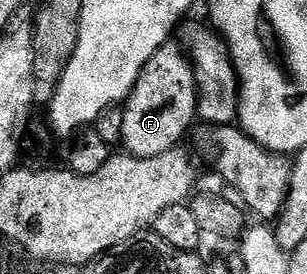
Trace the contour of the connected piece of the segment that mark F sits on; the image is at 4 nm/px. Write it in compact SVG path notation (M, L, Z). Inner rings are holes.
M166 43L147 59L135 87L123 102L121 145L132 157L163 155L163 151L176 149L184 142L181 140L185 132L187 137L197 120L197 80L193 63L180 44Z

